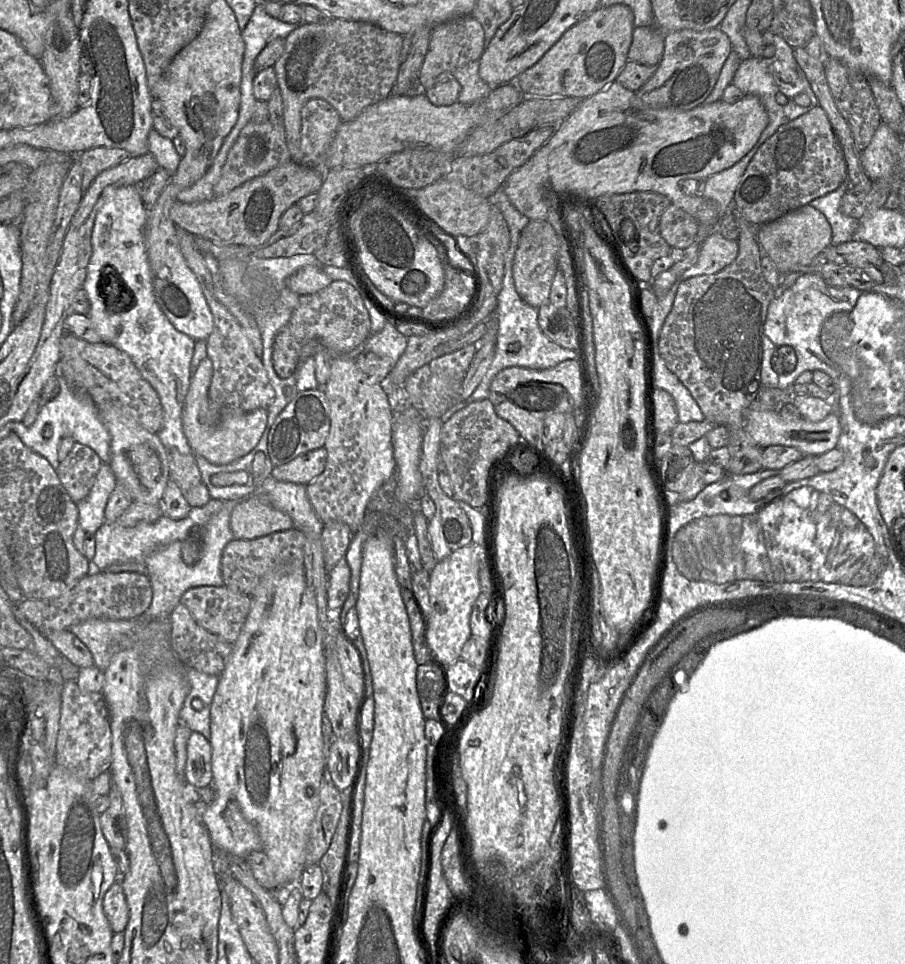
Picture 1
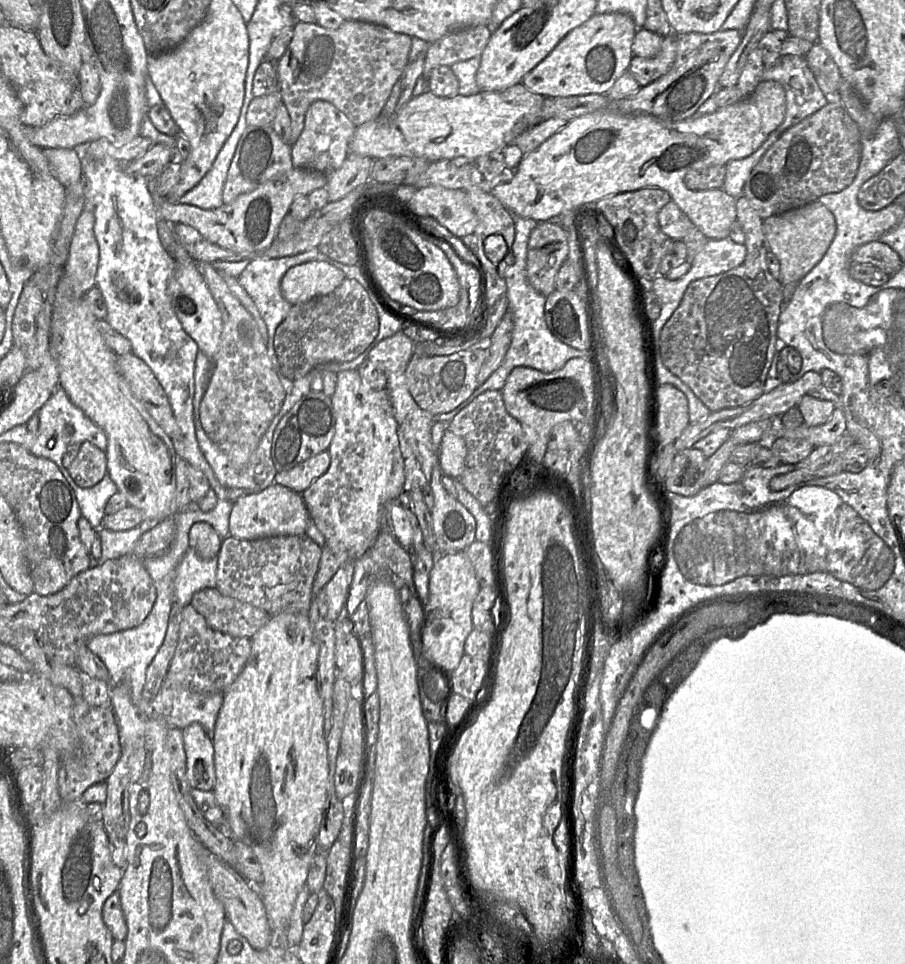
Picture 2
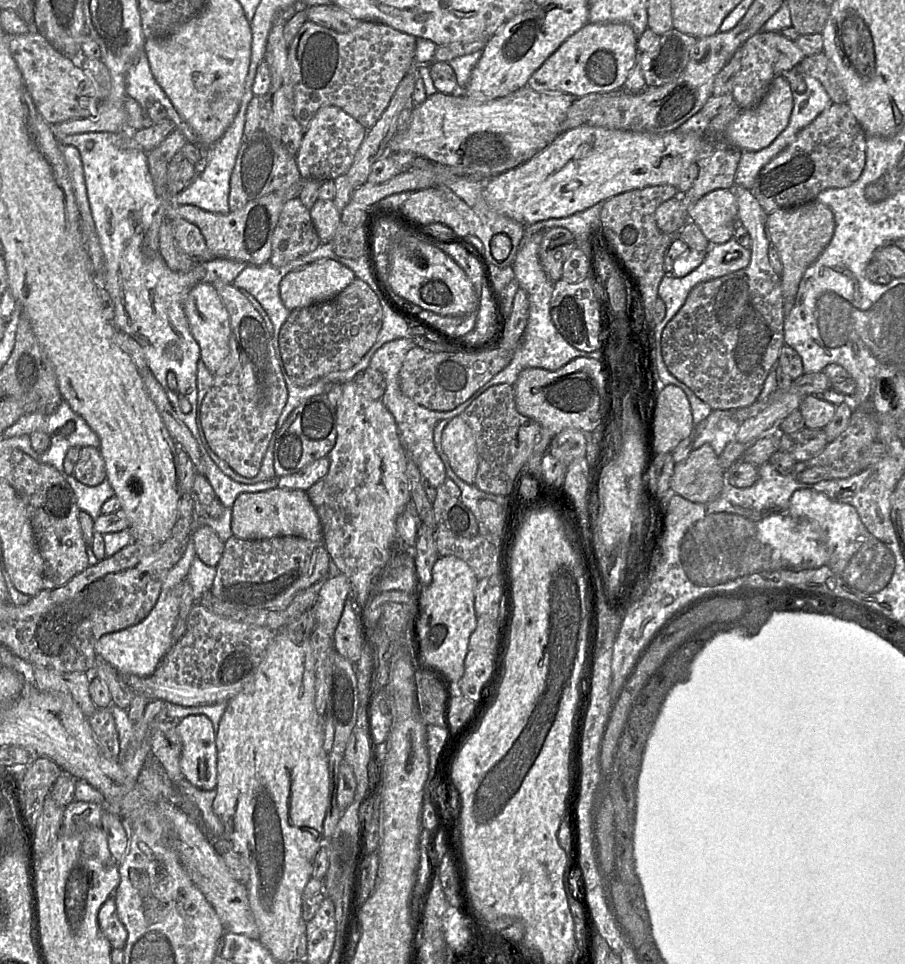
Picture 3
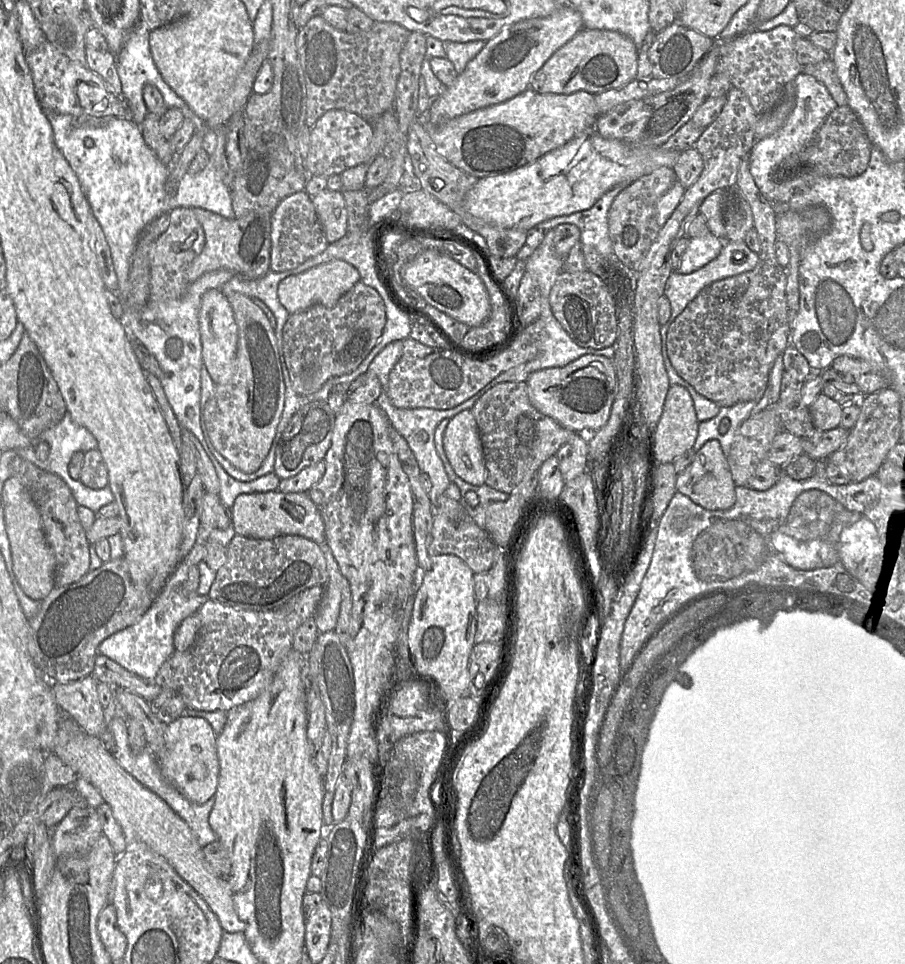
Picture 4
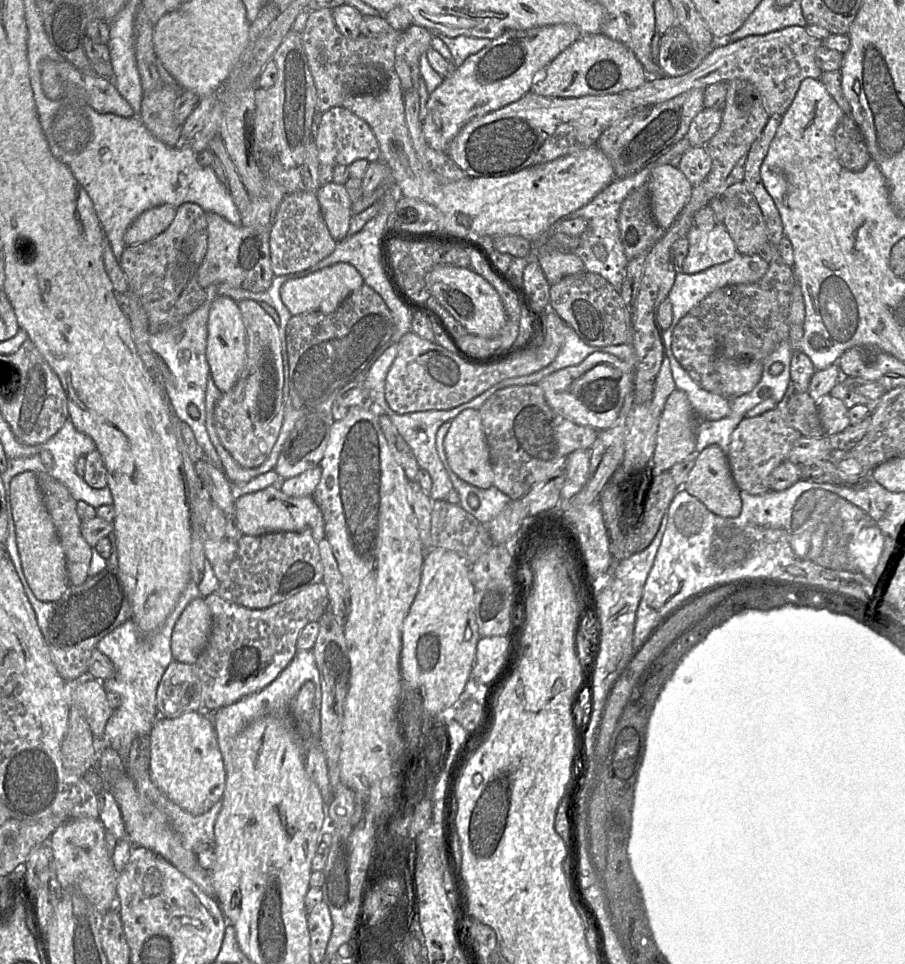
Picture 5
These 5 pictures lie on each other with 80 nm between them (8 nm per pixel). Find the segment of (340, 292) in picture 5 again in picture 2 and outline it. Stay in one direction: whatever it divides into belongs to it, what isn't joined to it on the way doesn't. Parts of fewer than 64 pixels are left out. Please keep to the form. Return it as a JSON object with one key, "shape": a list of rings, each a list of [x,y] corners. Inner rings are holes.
{"shape":[[[309,261],[291,267],[282,277],[280,288],[282,296],[293,306],[331,293],[340,286],[345,279],[346,275],[344,272],[328,262]]]}

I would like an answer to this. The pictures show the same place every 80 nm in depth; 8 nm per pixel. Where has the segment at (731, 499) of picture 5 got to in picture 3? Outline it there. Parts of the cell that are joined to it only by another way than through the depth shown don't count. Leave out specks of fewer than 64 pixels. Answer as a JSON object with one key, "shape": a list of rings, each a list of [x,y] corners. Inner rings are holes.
{"shape":[[[706,443],[693,450],[685,460],[675,463],[670,489],[671,493],[691,502],[708,503],[720,495],[725,483],[719,457]]]}

